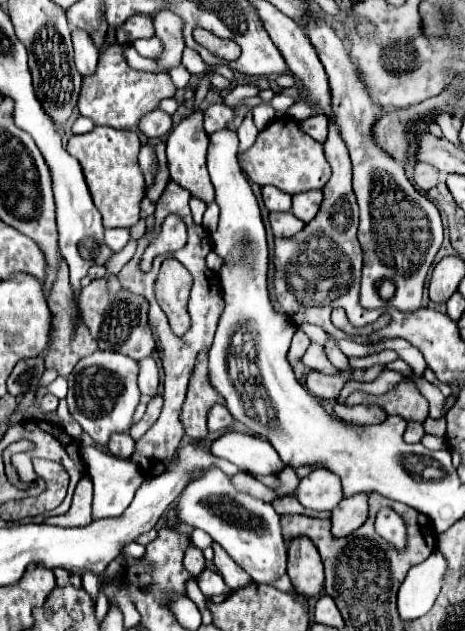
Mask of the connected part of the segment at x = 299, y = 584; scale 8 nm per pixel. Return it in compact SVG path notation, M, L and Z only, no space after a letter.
M294 538L288 542L288 576L298 594L316 596L322 590L324 570L310 538Z

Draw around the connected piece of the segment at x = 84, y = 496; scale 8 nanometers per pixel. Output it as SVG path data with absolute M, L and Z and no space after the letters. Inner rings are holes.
M88 474L76 486L70 510L64 516L50 516L44 524L50 526L88 526L92 522L92 480Z

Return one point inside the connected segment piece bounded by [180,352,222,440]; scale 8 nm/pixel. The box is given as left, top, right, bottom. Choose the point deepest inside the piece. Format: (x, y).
(193, 416)

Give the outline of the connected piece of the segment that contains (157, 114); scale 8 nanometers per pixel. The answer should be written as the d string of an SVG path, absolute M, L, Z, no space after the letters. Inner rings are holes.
M154 110L154 112L148 112L144 118L142 118L142 126L140 130L148 136L148 138L160 138L160 136L166 136L172 128L172 118L162 112L162 110Z

